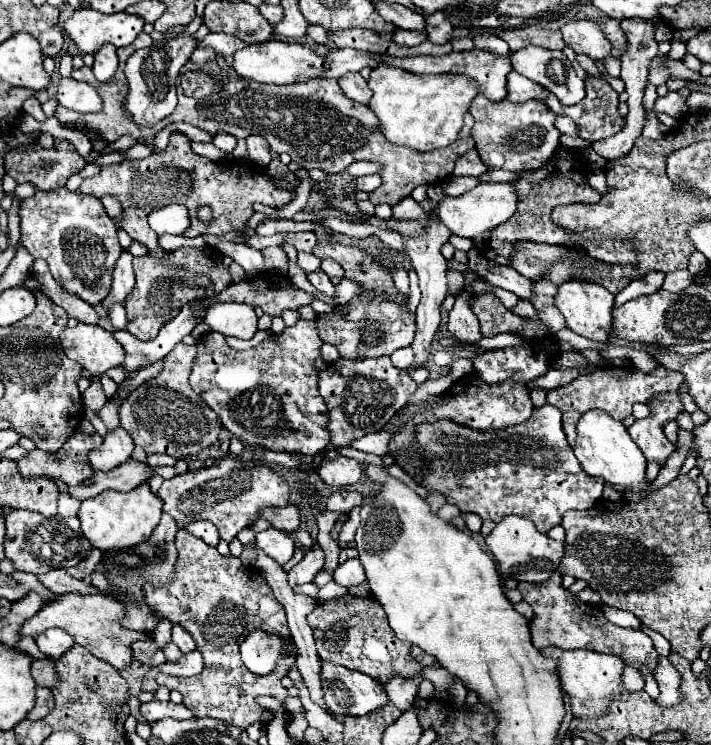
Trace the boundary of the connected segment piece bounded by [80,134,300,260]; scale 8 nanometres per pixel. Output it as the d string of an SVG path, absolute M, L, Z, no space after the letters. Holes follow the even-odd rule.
M172 134L170 144L166 150L158 154L150 154L144 160L124 160L120 164L102 166L102 170L86 178L82 182L82 194L94 194L102 198L104 194L116 196L124 208L124 222L122 228L140 244L148 248L148 256L162 260L168 258L168 252L158 246L158 236L148 224L148 214L154 208L170 206L170 204L184 204L190 214L190 228L182 234L184 238L196 238L200 234L228 234L228 232L244 232L246 224L252 216L252 204L260 202L264 206L282 208L284 204L296 198L296 188L300 180L298 176L284 166L282 162L270 162L268 168L258 168L244 160L224 158L224 160L210 160L206 156L198 156L190 150L188 138L182 134ZM274 180L286 180L292 184L292 190L278 188ZM208 204L214 212L212 222L206 226L196 218L196 208Z

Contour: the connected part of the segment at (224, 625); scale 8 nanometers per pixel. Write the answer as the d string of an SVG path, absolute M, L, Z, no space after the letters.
M178 530L176 534L178 562L176 576L164 586L144 584L144 602L156 610L160 618L170 620L172 624L182 626L198 644L200 654L204 656L204 670L192 678L172 678L156 676L156 682L168 690L178 690L184 696L184 706L192 710L194 716L212 716L240 728L250 726L252 722L270 722L274 710L258 706L258 696L272 696L286 704L288 690L280 680L288 674L288 668L294 664L294 658L288 656L286 662L280 660L276 672L266 676L256 676L242 666L238 644L254 628L264 628L268 632L284 632L288 636L286 614L282 604L274 598L272 588L266 584L264 576L254 574L248 566L234 556L222 556L214 546L204 544L200 538Z

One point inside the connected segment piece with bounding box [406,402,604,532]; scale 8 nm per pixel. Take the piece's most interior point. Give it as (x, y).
(529, 470)

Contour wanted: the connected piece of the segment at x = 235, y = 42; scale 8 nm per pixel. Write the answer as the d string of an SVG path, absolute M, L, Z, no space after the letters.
M208 34L198 48L214 48L218 56L222 56L228 64L232 64L232 52L240 50L244 46L242 40L238 40L236 36L228 36L228 34Z

